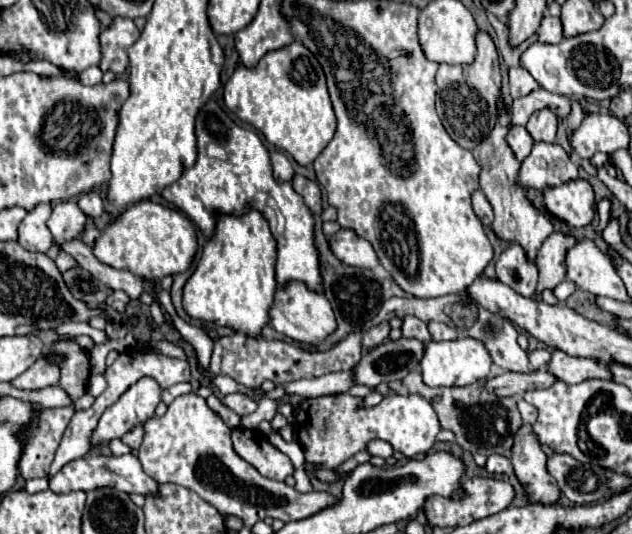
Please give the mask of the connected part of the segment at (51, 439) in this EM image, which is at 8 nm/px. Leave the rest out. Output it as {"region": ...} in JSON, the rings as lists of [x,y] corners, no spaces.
{"region":[[[73,406],[45,408],[37,420],[37,428],[33,428],[33,432],[25,432],[25,452],[19,464],[19,472],[25,480],[47,476],[73,412]]]}

